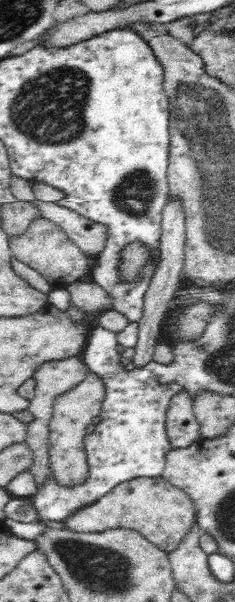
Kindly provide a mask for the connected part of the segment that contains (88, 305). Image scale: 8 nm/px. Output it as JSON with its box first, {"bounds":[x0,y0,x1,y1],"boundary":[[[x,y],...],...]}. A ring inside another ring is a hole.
{"bounds":[65,281,113,314],"boundary":[[[75,281],[65,287],[70,294],[70,301],[81,312],[96,314],[108,311],[112,308],[113,299],[106,292],[104,287],[100,287],[95,281],[87,282]]]}

